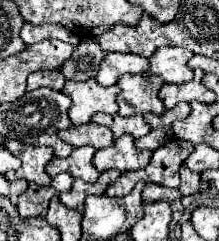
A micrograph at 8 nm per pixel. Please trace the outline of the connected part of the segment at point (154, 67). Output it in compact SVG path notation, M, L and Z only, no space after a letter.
M159 47L149 57L149 71L145 77L157 75L165 83L187 83L193 77L193 71L187 67L187 61L193 57L185 47Z

